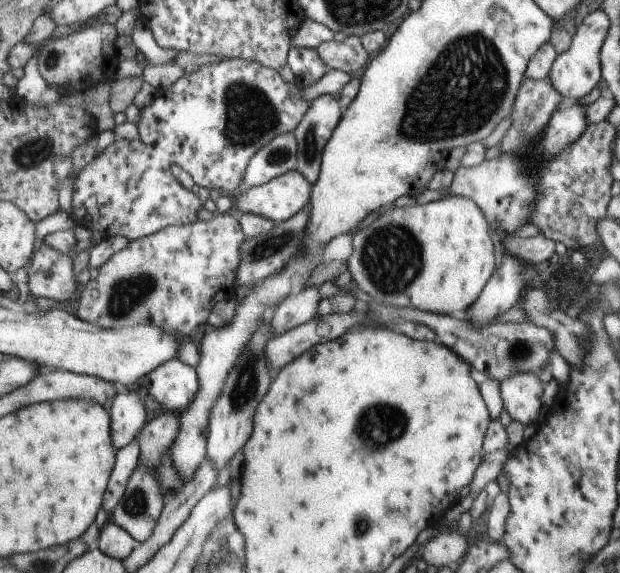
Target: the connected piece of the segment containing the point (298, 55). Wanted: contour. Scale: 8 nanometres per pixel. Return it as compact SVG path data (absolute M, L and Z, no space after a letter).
M292 46L289 52L288 65L294 73L296 81L303 87L317 84L325 74L330 72L330 67L319 56L315 48L299 48Z

